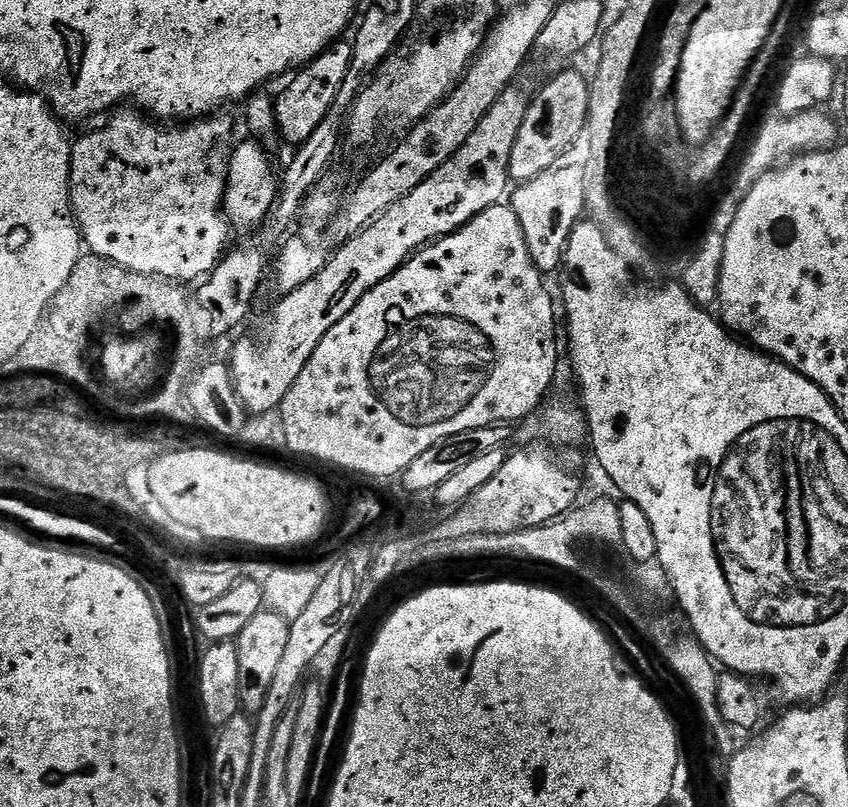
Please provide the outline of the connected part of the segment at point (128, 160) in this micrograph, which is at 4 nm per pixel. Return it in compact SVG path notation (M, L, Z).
M124 110L113 111L101 128L72 144L70 203L83 243L91 255L134 270L134 274L177 282L199 281L216 269L229 247L230 225L223 206L224 191L228 189L232 124L220 116L224 114L216 114L183 126L161 126L139 111L120 111Z

